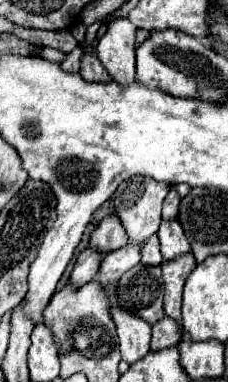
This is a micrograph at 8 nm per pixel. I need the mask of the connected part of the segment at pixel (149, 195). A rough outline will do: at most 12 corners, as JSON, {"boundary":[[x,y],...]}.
{"boundary":[[131,177],[115,191],[127,245],[157,233],[167,183]]}

